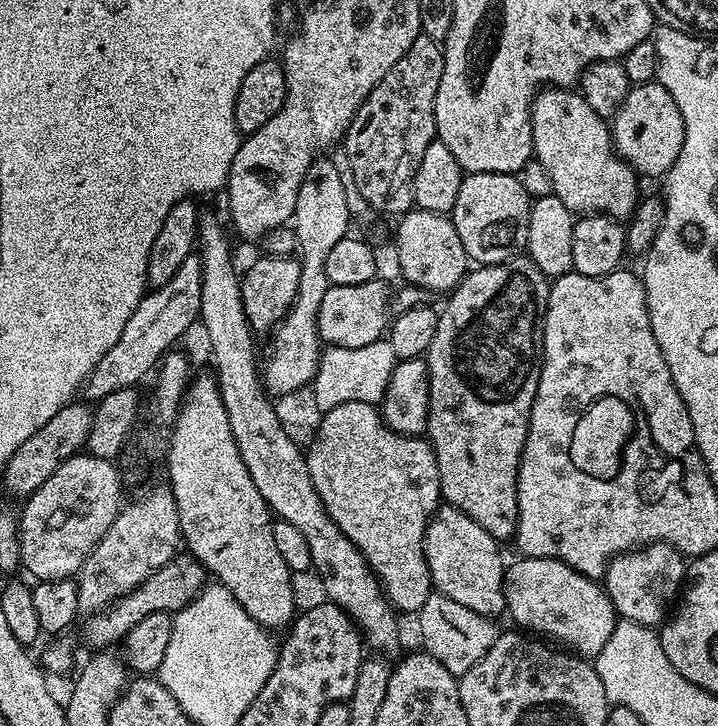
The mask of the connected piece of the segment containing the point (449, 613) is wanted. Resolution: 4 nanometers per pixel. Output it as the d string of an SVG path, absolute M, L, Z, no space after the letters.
M433 591L430 598L420 607L418 613L420 619L420 640L423 651L436 658L457 678L464 676L474 662L478 662L494 646L498 635L493 621L482 614L474 614L474 610L454 602L454 598L446 598L441 592Z

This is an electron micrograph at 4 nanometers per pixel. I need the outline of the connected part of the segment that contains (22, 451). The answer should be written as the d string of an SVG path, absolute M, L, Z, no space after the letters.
M73 402L67 404L62 410L58 410L58 414L54 414L54 418L50 418L50 422L46 422L46 426L42 426L42 430L38 430L14 452L8 465L3 468L5 490L12 496L20 496L19 498L27 498L32 495L34 490L38 490L38 486L42 486L42 482L46 482L46 478L50 478L50 474L54 474L54 470L58 470L58 466L62 462L77 455L87 445L90 438L92 413L93 409L84 402Z

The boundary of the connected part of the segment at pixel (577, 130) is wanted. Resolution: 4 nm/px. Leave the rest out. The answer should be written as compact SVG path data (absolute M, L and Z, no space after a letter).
M551 86L537 91L532 99L532 151L535 160L542 162L550 174L552 195L557 196L574 214L603 214L624 222L636 211L637 173L616 155L616 149L612 147L609 121L594 114L579 91Z

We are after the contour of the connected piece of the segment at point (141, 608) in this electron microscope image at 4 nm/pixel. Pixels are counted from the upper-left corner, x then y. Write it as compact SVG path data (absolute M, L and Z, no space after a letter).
M191 554L177 555L175 560L171 560L166 566L162 566L146 582L142 582L130 594L126 594L121 600L115 600L102 612L98 612L87 617L84 624L84 640L92 650L108 650L119 645L124 639L124 635L130 631L142 618L150 614L166 612L175 614L180 609L185 608L193 598L206 587L206 569L196 561L196 557Z

